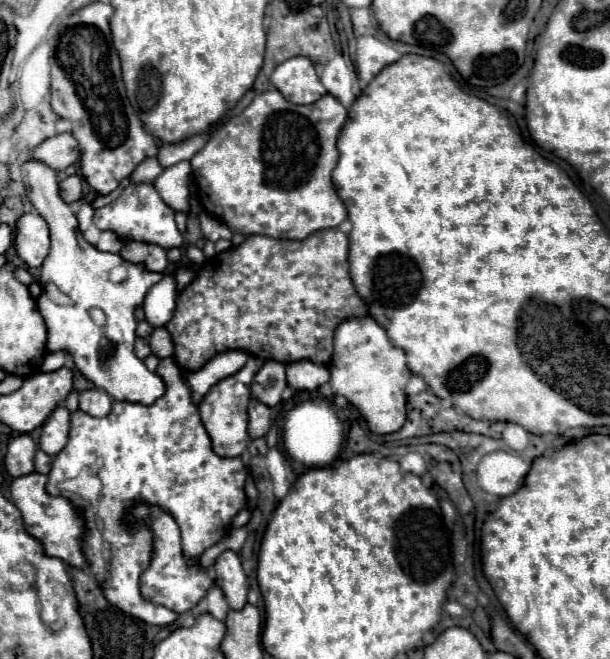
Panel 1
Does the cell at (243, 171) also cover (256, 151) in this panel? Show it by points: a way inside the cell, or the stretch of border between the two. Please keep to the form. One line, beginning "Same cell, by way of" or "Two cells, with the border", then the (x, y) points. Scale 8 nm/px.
Same cell, by way of (238, 162)

